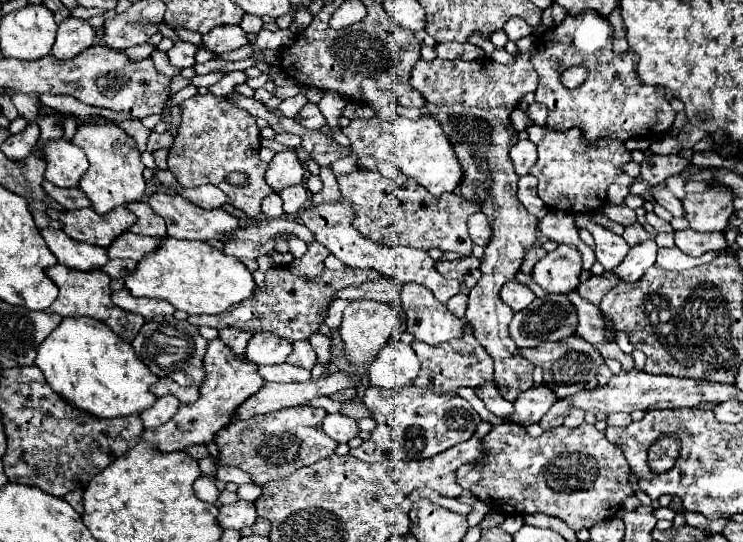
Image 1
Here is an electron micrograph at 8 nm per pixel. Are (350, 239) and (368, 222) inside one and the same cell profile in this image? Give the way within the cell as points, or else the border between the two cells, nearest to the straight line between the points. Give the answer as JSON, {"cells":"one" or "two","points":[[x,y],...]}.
{"cells":"two","points":[[341,199],[351,204],[353,210],[353,216],[351,217],[352,226],[362,236],[382,244],[382,246],[394,247],[395,245],[401,245]]}

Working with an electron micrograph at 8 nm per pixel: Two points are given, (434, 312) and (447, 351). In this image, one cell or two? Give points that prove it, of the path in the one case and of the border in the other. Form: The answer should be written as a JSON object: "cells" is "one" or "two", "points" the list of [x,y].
{"cells":"two","points":[[415,339],[423,340],[431,345],[447,342],[462,335],[465,322]]}

